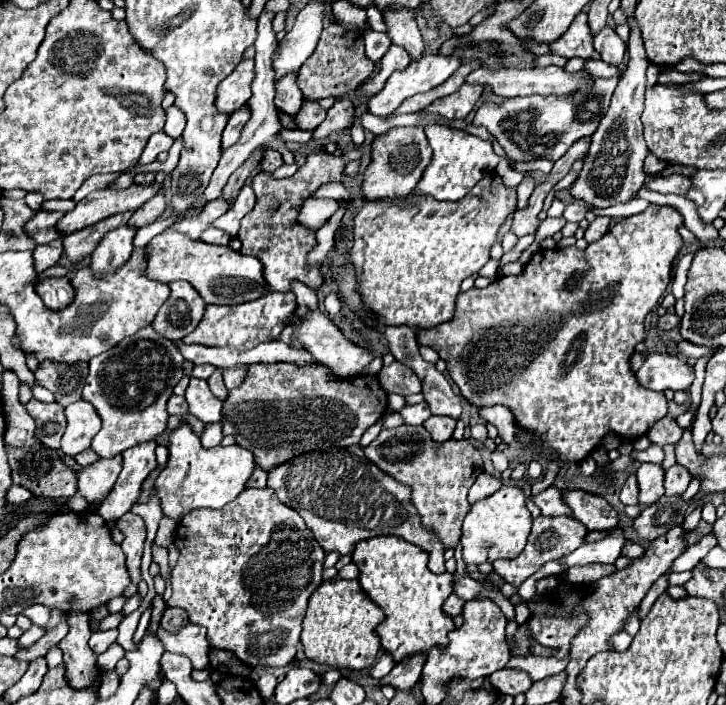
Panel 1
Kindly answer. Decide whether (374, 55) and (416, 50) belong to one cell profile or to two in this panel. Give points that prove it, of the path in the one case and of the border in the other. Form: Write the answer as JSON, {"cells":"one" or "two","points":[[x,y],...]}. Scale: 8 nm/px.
{"cells":"two","points":[[387,33],[388,37],[390,38],[391,44]]}

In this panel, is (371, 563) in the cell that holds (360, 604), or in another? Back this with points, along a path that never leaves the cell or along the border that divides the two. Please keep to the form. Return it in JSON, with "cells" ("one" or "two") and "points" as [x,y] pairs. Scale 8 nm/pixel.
{"cells":"two","points":[[358,578],[366,595],[384,612],[384,621],[375,630],[380,636],[382,649]]}

